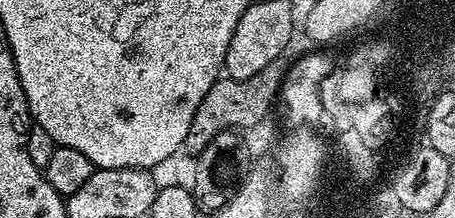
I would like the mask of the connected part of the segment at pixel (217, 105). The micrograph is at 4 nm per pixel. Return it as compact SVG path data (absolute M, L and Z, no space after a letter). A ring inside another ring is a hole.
M284 57L271 60L263 72L255 72L255 76L247 76L247 80L235 80L228 76L217 79L217 83L203 96L199 108L195 108L195 116L191 126L187 128L187 138L183 147L184 153L190 156L202 154L210 142L226 132L249 130L257 126L269 114L269 109L278 101L282 85L286 81L287 62Z

